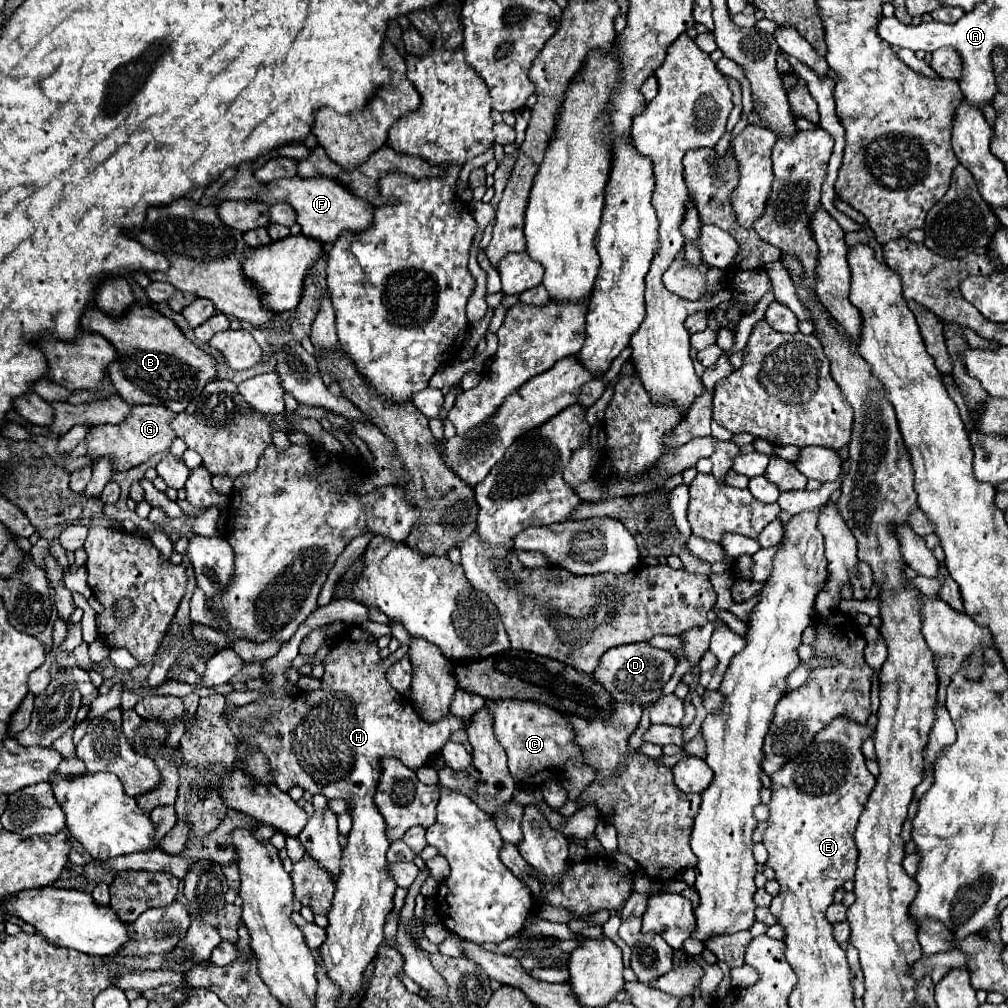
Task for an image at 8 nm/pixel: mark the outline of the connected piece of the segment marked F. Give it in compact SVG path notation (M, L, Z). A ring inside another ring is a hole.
M293 177L293 179L271 181L263 187L261 201L269 205L273 205L275 201L287 201L297 211L297 223L301 225L303 235L319 239L325 245L333 245L337 237L345 231L363 233L373 225L375 207L369 201L349 193L347 189L343 189L343 185L331 181L329 177L313 177L313 179Z

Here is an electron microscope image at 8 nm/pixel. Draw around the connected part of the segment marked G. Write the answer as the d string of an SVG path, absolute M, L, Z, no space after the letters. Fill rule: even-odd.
M135 405L133 413L127 421L121 425L99 425L91 427L91 433L87 435L89 441L89 453L95 457L105 457L111 455L115 457L115 469L117 471L129 471L131 467L137 467L151 459L155 453L169 451L173 439L177 437L175 431L171 431L171 421L177 417L167 407L157 407L157 405Z

